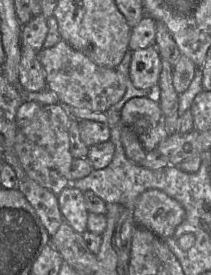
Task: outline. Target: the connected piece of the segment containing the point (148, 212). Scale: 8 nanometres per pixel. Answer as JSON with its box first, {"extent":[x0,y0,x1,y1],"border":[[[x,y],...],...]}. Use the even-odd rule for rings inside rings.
{"extent":[132,189,185,239],"border":[[[149,189],[138,197],[132,215],[136,226],[166,239],[184,220],[185,210],[177,200],[161,190]]]}

